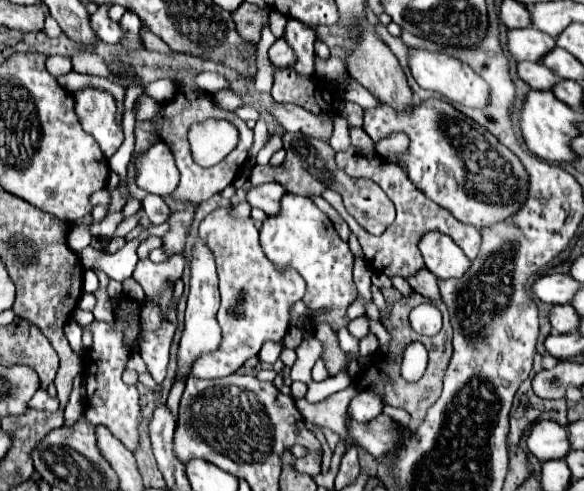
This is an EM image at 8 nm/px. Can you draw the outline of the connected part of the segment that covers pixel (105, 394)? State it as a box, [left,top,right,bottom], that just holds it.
[84,320,140,450]

